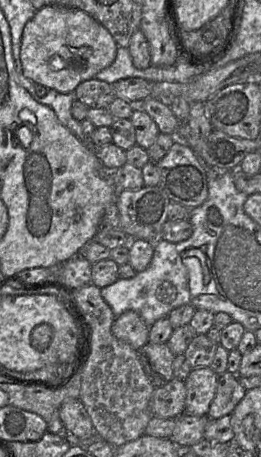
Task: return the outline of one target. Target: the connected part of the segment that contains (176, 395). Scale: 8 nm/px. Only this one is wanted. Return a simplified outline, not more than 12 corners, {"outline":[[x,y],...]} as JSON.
{"outline":[[173,378],[155,388],[150,409],[154,417],[185,413],[186,385]]}

